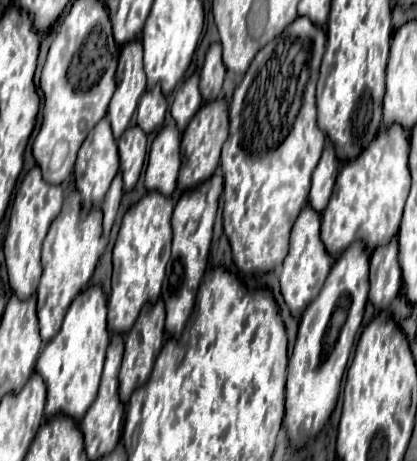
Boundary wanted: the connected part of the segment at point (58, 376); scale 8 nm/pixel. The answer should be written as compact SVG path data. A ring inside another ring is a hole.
M90 286L74 298L62 330L40 352L36 372L48 386L46 418L62 414L70 416L76 424L82 420L90 404L96 400L108 342L110 332L106 328L106 296L100 286Z

